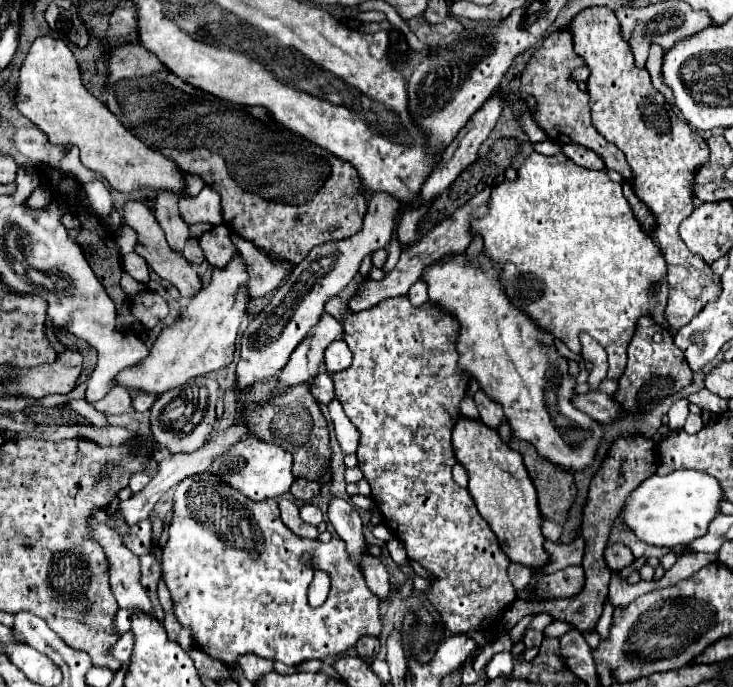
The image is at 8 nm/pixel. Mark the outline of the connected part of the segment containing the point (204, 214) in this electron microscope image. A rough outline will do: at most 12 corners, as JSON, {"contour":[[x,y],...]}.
{"contour":[[210,186],[180,198],[186,224],[222,224],[220,196]]}

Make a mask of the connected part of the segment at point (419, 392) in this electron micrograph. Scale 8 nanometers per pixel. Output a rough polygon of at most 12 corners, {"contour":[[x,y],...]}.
{"contour":[[348,314],[334,378],[384,524],[452,634],[516,600],[454,484],[458,322]]}

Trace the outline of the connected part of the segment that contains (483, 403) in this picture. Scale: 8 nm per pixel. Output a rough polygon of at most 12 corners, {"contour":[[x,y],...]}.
{"contour":[[484,392],[474,394],[482,424],[498,430],[504,420],[502,406]]}

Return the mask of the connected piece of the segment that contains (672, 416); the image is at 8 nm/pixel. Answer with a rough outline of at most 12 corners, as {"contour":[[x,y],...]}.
{"contour":[[678,400],[668,410],[668,428],[678,430],[688,416],[688,402]]}

